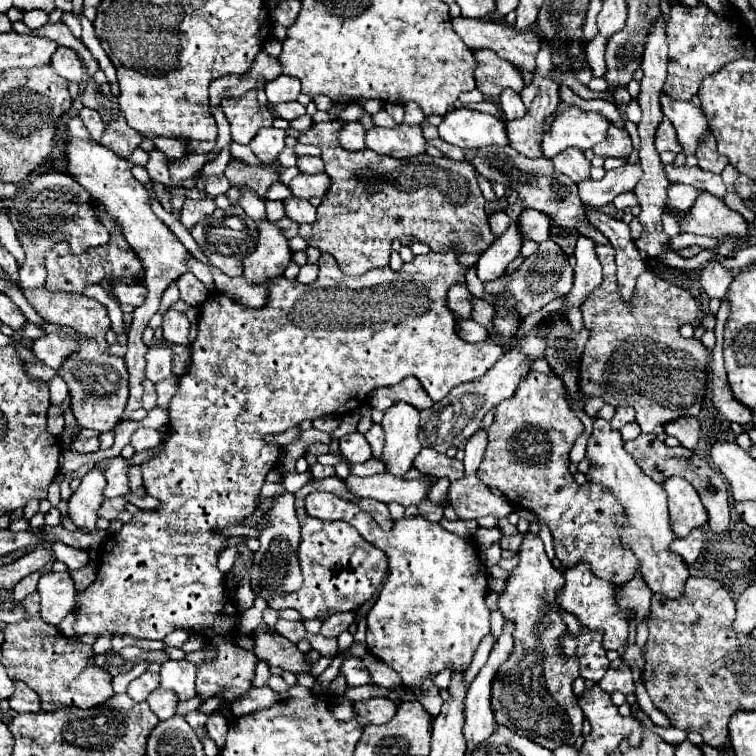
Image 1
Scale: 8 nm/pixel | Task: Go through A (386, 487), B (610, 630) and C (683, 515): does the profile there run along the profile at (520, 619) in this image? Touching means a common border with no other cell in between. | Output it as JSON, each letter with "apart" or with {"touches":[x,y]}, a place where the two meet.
{"A":"apart","B":{"touches":[560,589]},"C":"apart"}

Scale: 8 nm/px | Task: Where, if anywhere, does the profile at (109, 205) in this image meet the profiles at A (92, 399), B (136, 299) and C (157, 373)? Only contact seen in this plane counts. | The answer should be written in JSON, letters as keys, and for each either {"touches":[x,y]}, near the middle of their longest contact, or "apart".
{"A":{"touches":[128,388]},"B":{"touches":[145,296]},"C":{"touches":[145,361]}}

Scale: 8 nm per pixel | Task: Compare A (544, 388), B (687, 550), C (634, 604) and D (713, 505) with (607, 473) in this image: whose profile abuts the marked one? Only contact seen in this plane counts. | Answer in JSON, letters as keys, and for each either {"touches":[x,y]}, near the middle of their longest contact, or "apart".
{"A":{"touches":[622,523]},"B":{"touches":[676,553]},"C":{"touches":[646,582]},"D":{"touches":[639,466]}}

